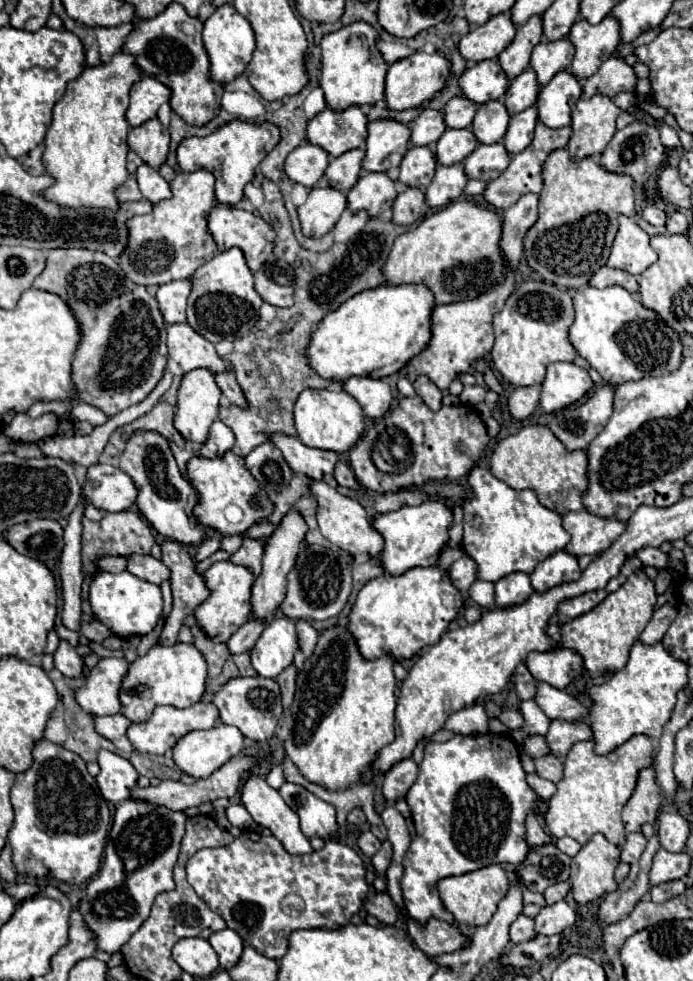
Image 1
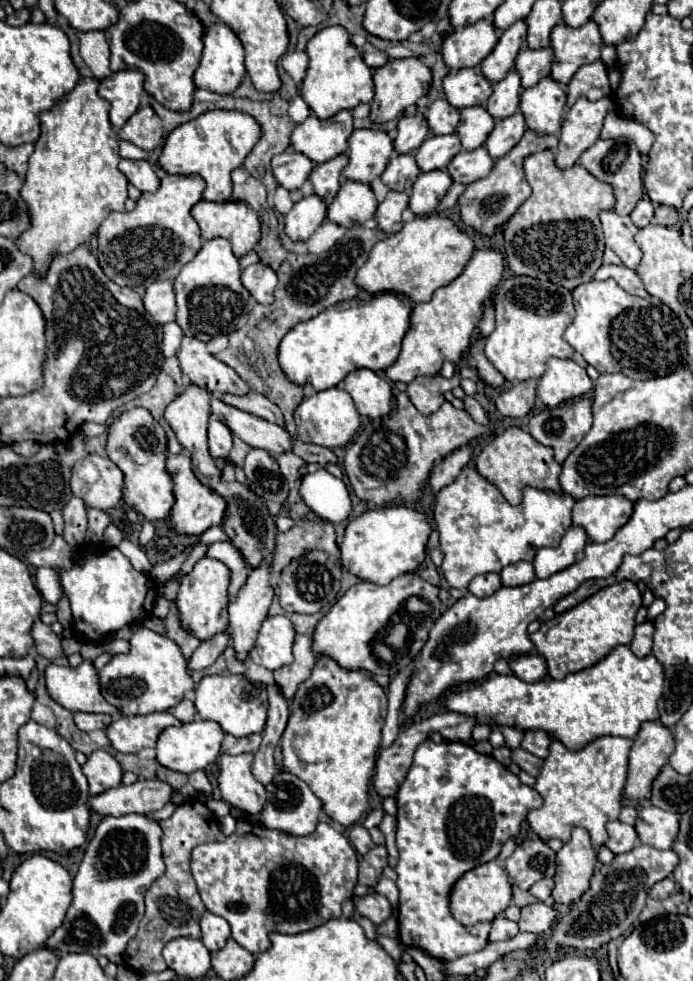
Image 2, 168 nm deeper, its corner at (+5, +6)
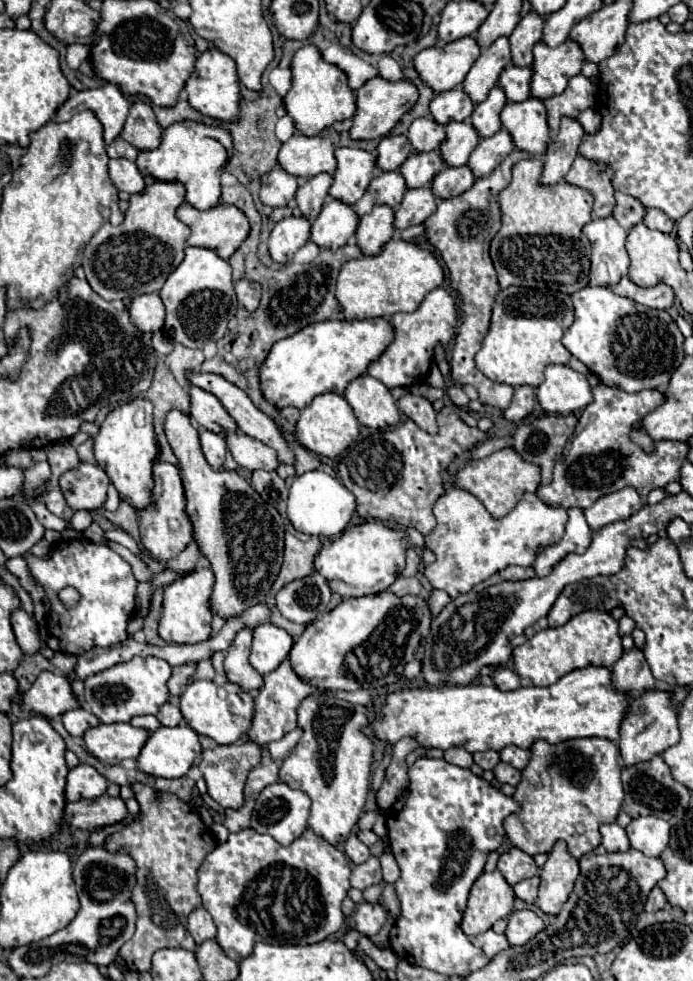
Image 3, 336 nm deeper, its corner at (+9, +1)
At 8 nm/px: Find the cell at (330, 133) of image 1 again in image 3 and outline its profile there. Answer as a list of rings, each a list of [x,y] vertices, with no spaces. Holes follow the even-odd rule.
[[[332,131],[316,137],[304,137],[304,135],[292,135],[278,153],[278,165],[302,179],[310,179],[318,173],[334,173],[336,159],[334,149],[338,143],[338,135]]]

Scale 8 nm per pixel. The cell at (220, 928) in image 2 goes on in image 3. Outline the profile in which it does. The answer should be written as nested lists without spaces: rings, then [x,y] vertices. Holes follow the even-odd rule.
[[[198,907],[188,915],[188,931],[192,933],[196,943],[216,937],[216,925],[204,907]]]

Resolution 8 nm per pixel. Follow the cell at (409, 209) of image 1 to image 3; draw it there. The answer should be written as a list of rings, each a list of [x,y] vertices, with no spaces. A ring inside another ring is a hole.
[[[376,205],[368,215],[360,217],[356,243],[364,255],[378,255],[394,235],[394,209]]]

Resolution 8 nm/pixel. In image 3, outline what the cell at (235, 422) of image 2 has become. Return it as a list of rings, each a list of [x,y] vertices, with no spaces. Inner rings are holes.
[[[190,385],[190,417],[212,433],[220,433],[222,429],[236,431],[236,423],[230,419],[222,403],[212,393],[196,385]]]

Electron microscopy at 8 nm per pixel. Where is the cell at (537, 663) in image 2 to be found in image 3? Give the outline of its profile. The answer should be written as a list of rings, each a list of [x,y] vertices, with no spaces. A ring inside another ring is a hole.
[[[498,667],[498,669],[494,669],[492,681],[494,681],[494,685],[496,685],[498,689],[502,689],[502,691],[514,691],[514,689],[520,687],[518,675],[516,675],[512,669],[508,669],[508,667]]]

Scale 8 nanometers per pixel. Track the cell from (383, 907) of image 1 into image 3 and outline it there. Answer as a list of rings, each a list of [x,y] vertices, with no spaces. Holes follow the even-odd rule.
[[[366,901],[356,905],[354,923],[356,923],[358,933],[362,933],[366,937],[374,937],[382,929],[384,921],[386,921],[386,911],[380,905],[372,905]]]

